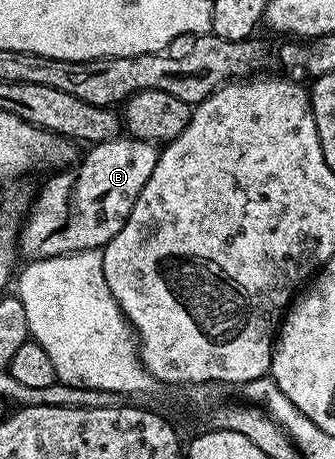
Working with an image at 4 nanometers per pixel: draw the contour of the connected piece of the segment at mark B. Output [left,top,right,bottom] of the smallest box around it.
[18,134,160,261]

